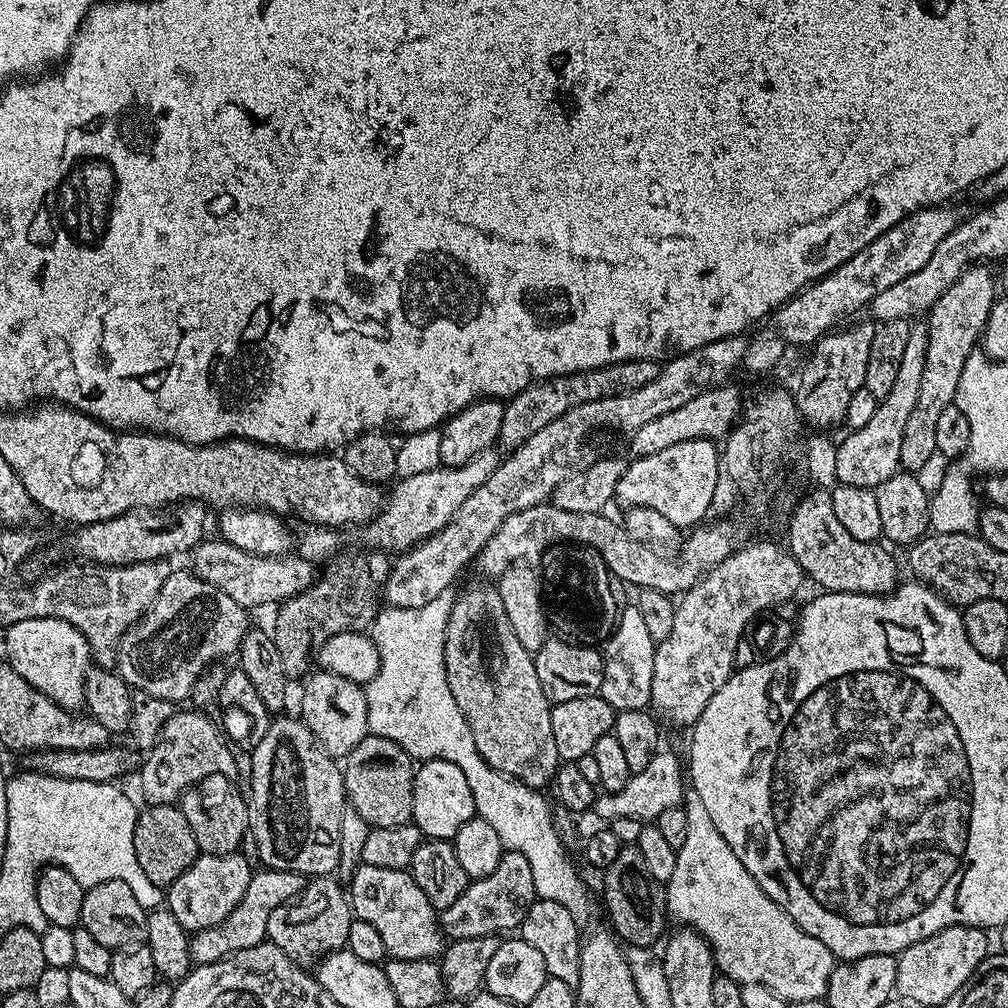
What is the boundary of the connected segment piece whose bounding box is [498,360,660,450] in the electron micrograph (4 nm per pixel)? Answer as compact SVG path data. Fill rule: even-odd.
M627 360L594 370L582 370L565 376L551 376L548 380L538 380L505 403L499 447L508 448L504 450L521 448L531 436L542 430L542 426L550 426L550 422L566 414L566 410L574 410L574 406L582 406L582 402L594 402L598 398L610 398L626 394L630 390L638 390L638 386L654 382L659 373L660 364L655 360Z

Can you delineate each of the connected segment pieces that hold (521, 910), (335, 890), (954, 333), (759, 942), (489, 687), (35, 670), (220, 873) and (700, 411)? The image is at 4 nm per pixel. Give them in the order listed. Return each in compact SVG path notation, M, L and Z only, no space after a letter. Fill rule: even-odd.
M505 851L494 874L486 874L486 878L471 881L468 889L454 901L454 906L443 909L438 919L449 941L504 934L507 928L519 929L526 910L530 910L537 898L530 862L526 862L522 854Z
M331 875L314 876L305 883L303 890L298 893L295 900L282 906L274 906L270 918L266 918L266 930L268 931L266 940L267 943L278 946L278 950L282 950L282 954L286 954L290 962L308 970L319 964L331 952L341 951L345 947L346 934L350 934L350 922L353 918L350 896L345 885Z
M979 262L965 269L926 313L928 341L922 366L922 383L918 389L918 402L914 405L910 419L906 421L906 431L902 434L900 466L905 472L923 473L923 468L931 462L932 456L937 455L938 417L942 410L946 410L946 406L954 403L966 358L970 358L981 343L988 313L998 299L996 280L988 268L991 267L987 263Z
M688 790L684 793L682 807L686 810L686 843L676 850L676 861L674 862L674 874L670 874L666 885L666 895L668 898L668 914L673 921L677 920L677 925L687 926L691 931L697 932L699 936L704 937L704 941L708 943L712 950L712 960L717 969L723 975L734 978L741 986L745 984L761 984L762 986L770 986L770 990L774 990L774 994L778 994L786 1001L793 1000L819 1000L827 993L828 983L830 982L830 974L834 967L834 957L830 950L826 950L826 946L822 946L822 942L818 942L818 938L814 938L810 934L806 934L799 926L785 914L783 908L779 908L775 902L769 898L762 890L762 886L758 886L758 882L750 874L750 870L746 870L746 866L742 866L742 862L738 858L738 854L734 854L734 850L730 850L730 846L726 842L726 838L722 838L722 834L718 834L718 826L714 826L714 821L710 819L706 806L702 806L702 798L698 798L695 792Z
M476 584L452 600L446 626L444 665L450 694L454 694L454 702L458 702L458 710L462 710L470 726L470 734L474 734L474 746L478 746L486 763L513 780L521 780L528 788L544 790L547 784L549 787L562 763L558 746L554 746L554 729L550 726L552 704L546 694L542 694L542 682L538 682L533 653L518 642L510 626L510 618L506 618L506 606L502 606L499 587Z
M58 618L20 620L16 624L7 625L6 632L6 660L13 670L22 674L30 686L58 702L58 706L69 710L85 707L84 680L88 677L88 669L93 667L94 657L81 632L74 630L70 622Z
M239 851L230 854L201 854L195 862L166 889L166 907L174 918L188 931L201 932L210 926L218 926L242 902L242 894L246 894L246 886L250 886L250 878L254 868Z
M732 384L711 388L710 391L704 391L678 409L662 414L660 418L654 418L653 421L634 432L630 438L633 453L639 456L649 456L670 445L677 445L681 441L723 439L730 433L736 420L740 418L743 406L744 402L741 402L739 392L732 387Z

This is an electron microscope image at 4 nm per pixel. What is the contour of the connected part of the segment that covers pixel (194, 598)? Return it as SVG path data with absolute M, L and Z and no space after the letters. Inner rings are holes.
M174 570L168 575L166 582L162 582L162 590L158 590L158 594L154 598L152 605L140 615L136 623L131 624L131 626L120 635L120 640L116 644L115 671L128 683L129 689L146 691L148 694L152 694L157 698L168 699L173 702L180 702L180 700L187 701L192 695L192 687L198 678L198 674L202 674L202 670L206 670L209 664L223 661L225 659L223 656L228 656L231 652L233 655L233 653L239 649L242 638L246 635L250 627L248 616L250 616L249 609L242 607L238 602L234 602L234 598L230 598L230 594L222 594L222 590L218 590L210 582L198 578L195 572L191 570L185 570L185 572Z

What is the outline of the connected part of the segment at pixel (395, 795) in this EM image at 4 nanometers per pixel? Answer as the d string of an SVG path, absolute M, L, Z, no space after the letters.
M369 735L348 756L343 757L344 794L347 803L366 818L368 827L402 826L412 819L414 761L390 738Z

